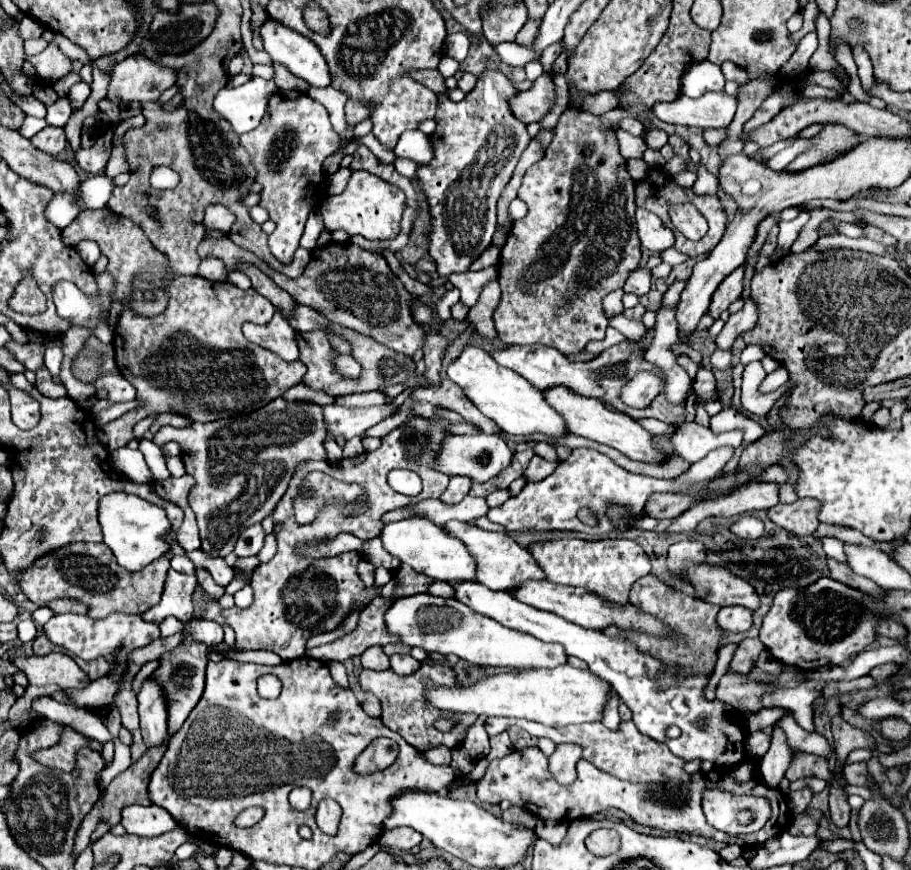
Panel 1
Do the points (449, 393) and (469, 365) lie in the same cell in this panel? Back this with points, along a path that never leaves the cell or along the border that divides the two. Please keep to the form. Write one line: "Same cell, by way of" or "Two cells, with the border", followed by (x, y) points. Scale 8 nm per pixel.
Two cells, with the border (448, 373), (449, 380), (460, 386), (465, 396), (487, 418), (496, 422), (497, 426), (507, 434)

